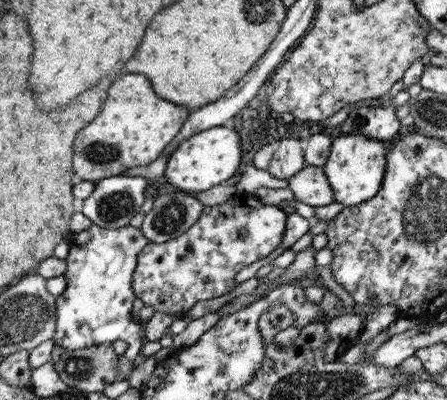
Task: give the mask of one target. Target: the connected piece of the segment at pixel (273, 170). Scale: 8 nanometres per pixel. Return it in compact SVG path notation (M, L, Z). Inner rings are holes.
M284 137L275 149L268 172L278 179L288 180L302 169L304 161L304 142Z

